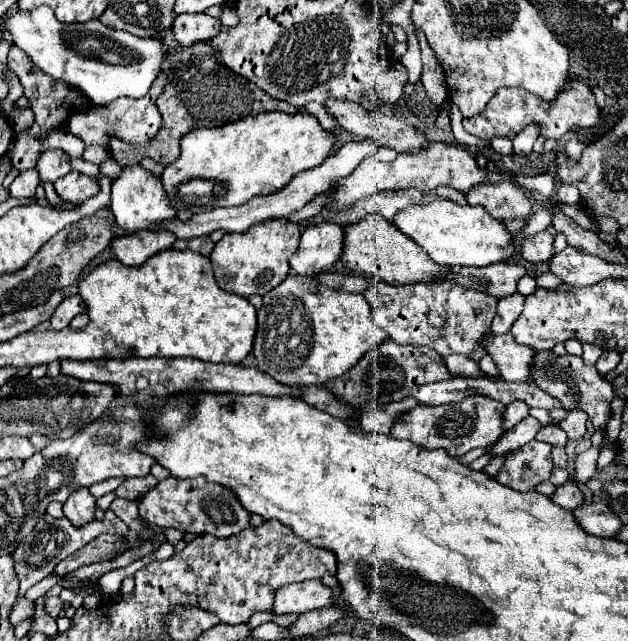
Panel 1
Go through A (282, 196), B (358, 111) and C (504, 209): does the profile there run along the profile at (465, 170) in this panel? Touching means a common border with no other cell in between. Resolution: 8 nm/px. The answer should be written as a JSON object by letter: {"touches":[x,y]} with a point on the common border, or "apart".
{"A":{"touches":[352,170]},"B":{"touches":[418,152]},"C":{"touches":[473,187]}}

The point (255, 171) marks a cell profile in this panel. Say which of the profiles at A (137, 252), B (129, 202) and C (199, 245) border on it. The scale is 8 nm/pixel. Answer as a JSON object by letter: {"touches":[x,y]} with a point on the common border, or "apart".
{"A":"apart","B":{"touches":[166,195]},"C":"apart"}

